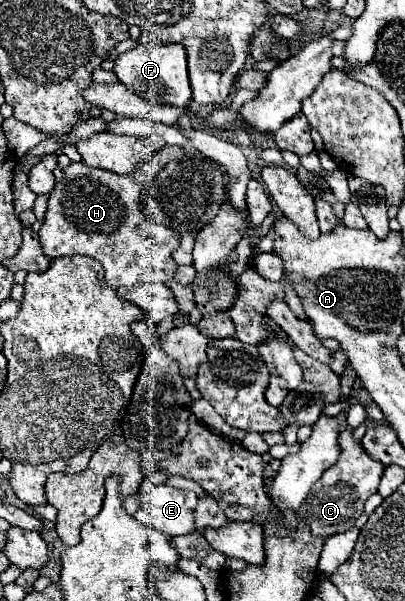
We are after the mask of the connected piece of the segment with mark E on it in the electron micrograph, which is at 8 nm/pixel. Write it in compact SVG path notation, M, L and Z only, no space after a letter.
M144 479L138 487L138 511L134 517L142 525L156 527L168 537L186 535L194 531L194 509L198 503L196 493L168 487L166 483L154 485Z

